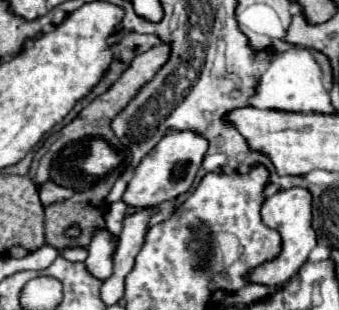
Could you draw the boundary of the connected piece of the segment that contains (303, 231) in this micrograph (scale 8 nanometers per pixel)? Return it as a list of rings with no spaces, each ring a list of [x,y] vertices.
[[[301,187],[277,191],[273,197],[269,197],[263,203],[261,219],[263,219],[263,225],[267,225],[269,229],[275,229],[281,235],[281,253],[273,261],[265,261],[257,265],[257,269],[253,269],[253,273],[249,273],[245,281],[259,283],[259,285],[281,285],[289,277],[293,277],[293,273],[297,273],[297,269],[307,261],[309,253],[317,245],[315,231],[311,227],[311,193]]]

